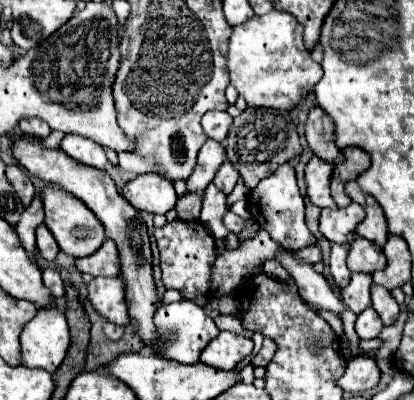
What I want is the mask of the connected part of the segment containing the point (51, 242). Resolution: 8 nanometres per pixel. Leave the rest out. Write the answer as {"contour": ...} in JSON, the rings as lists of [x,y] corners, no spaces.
{"contour":[[[45,224],[37,226],[37,250],[39,250],[39,254],[41,254],[45,260],[49,260],[49,262],[55,260],[55,256],[57,256],[57,252],[59,252],[59,246],[57,246],[55,238],[51,236],[51,232],[47,230]]]}

